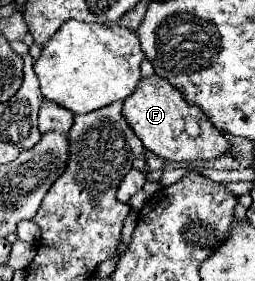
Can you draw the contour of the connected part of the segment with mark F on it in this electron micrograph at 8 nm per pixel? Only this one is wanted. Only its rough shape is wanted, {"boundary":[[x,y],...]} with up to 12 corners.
{"boundary":[[159,75],[123,115],[167,161],[209,161],[223,133]]}

